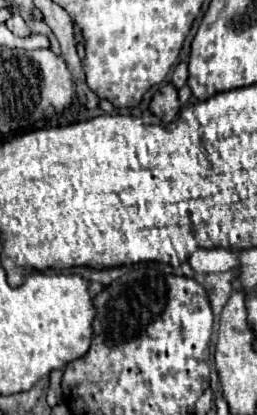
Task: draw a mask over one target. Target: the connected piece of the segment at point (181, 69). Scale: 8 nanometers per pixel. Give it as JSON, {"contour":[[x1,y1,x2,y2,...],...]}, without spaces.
{"contour":[[179,62,173,70,173,78,171,78,175,88,181,88,187,82,187,62]]}

